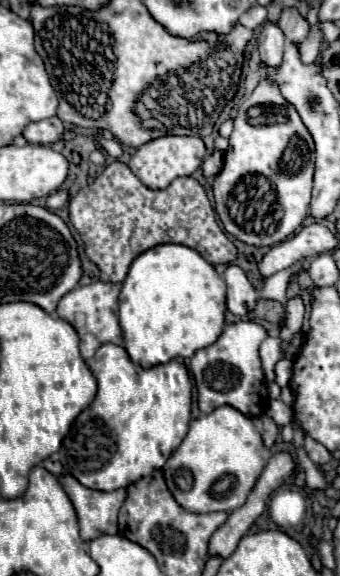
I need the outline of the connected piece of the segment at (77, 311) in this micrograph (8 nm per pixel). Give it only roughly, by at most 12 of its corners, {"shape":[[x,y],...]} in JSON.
{"shape":[[120,286],[74,288],[56,314],[80,336],[84,360],[106,342],[124,344]]}

